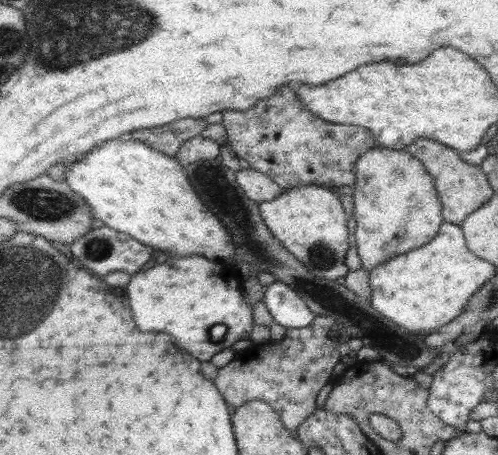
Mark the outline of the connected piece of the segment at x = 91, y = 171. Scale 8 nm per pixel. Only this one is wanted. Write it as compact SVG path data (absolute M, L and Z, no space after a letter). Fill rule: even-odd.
M118 137L106 140L79 156L77 163L68 165L64 181L87 202L94 218L112 230L126 234L153 250L161 250L170 259L199 254L209 261L228 263L235 257L232 236L199 198L183 167L176 157L159 152L145 142Z

